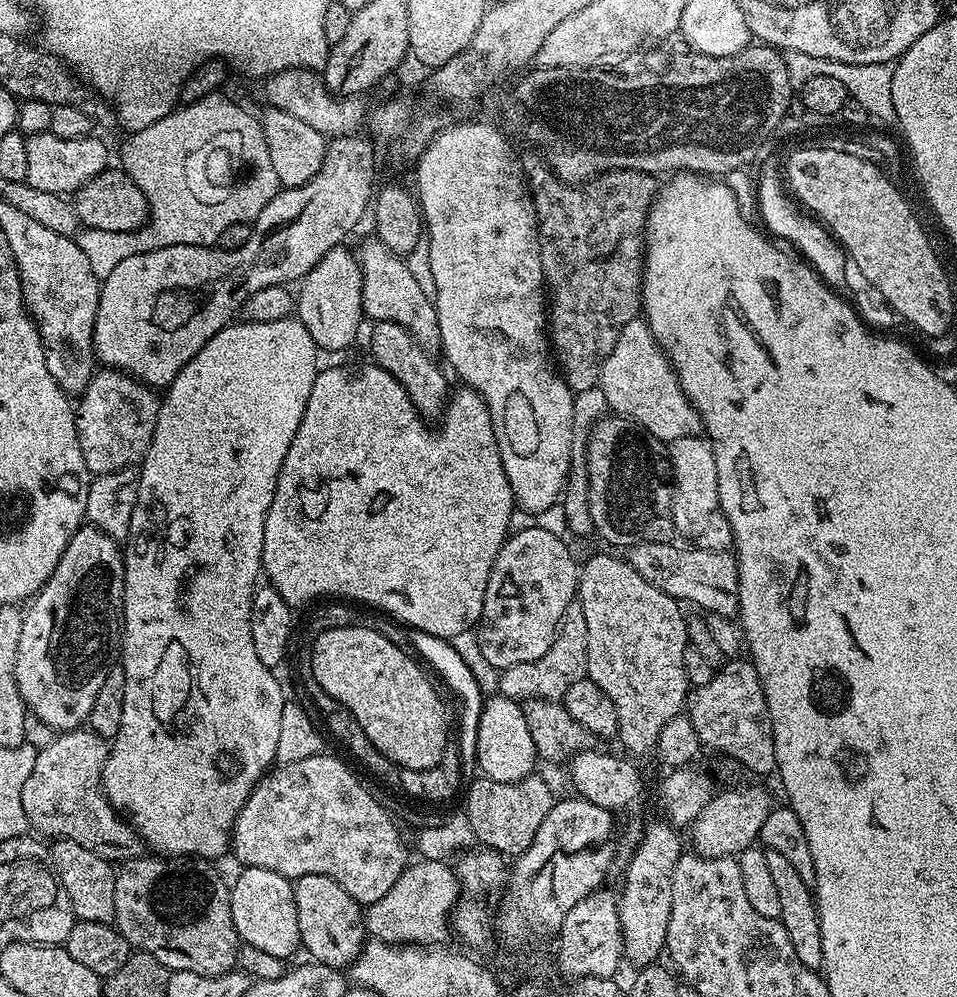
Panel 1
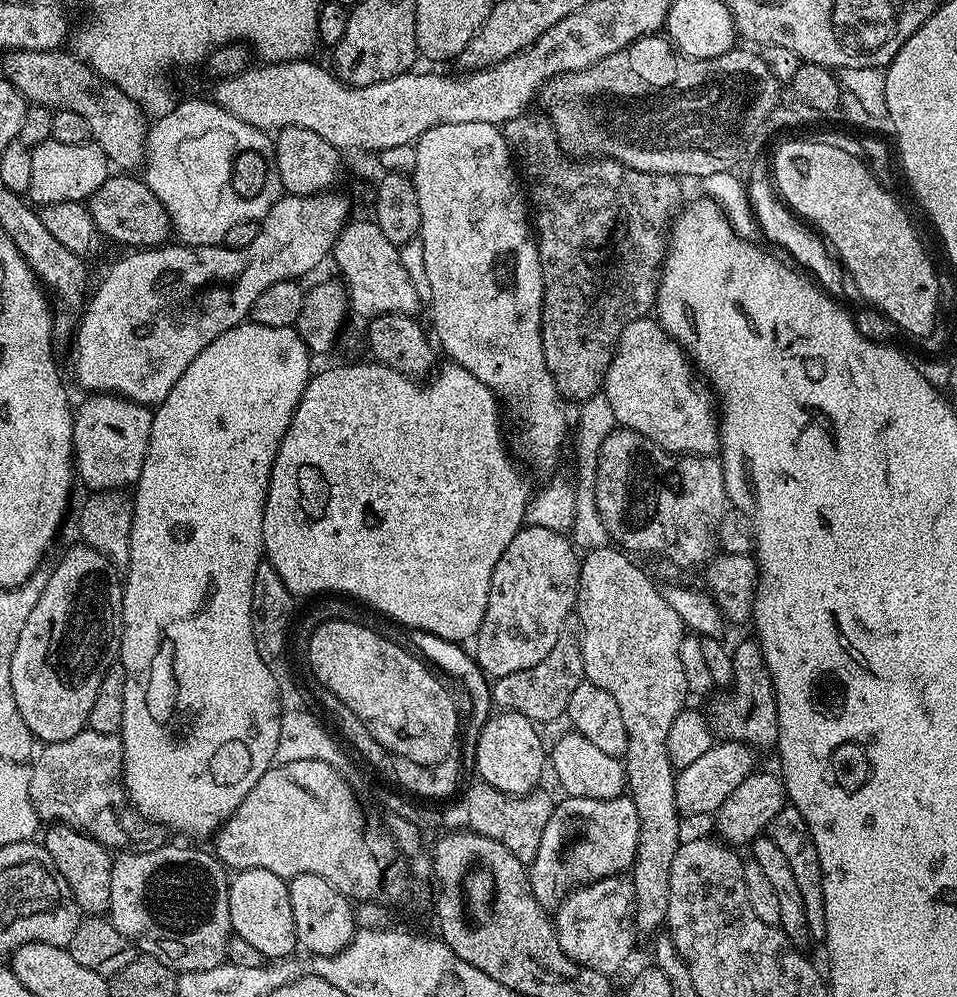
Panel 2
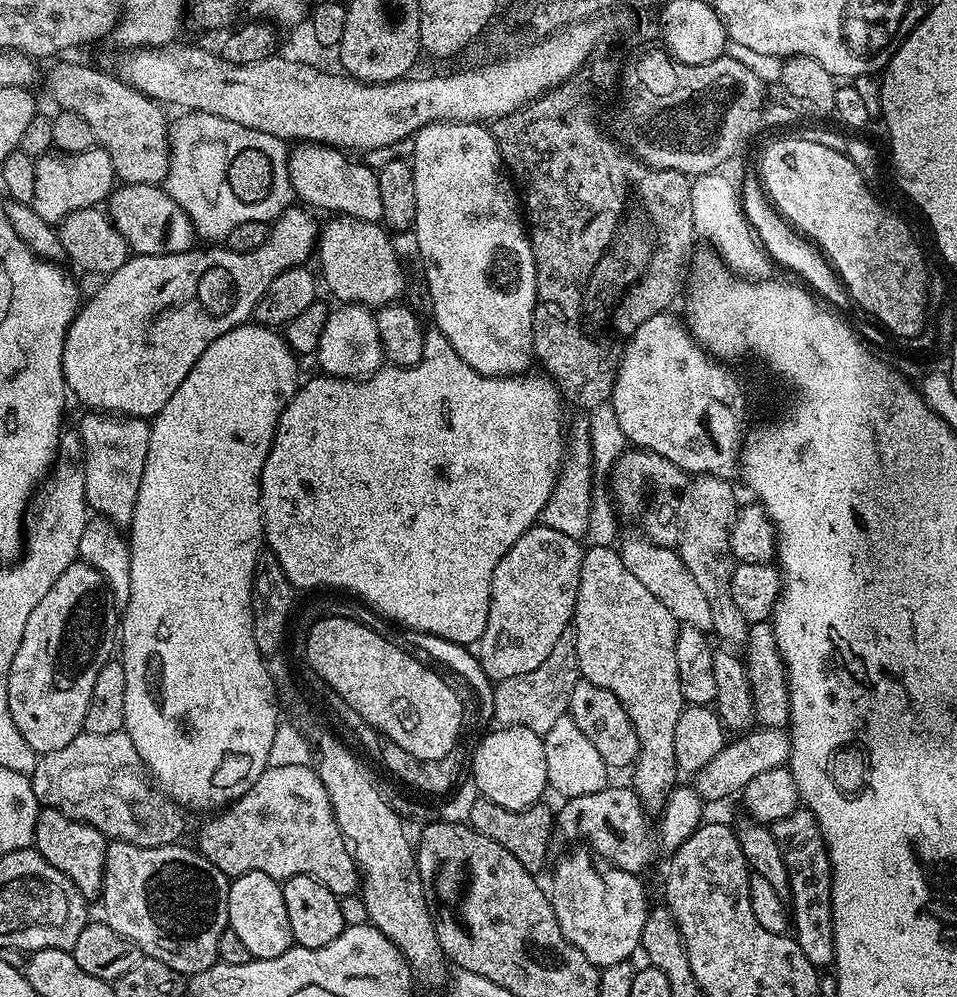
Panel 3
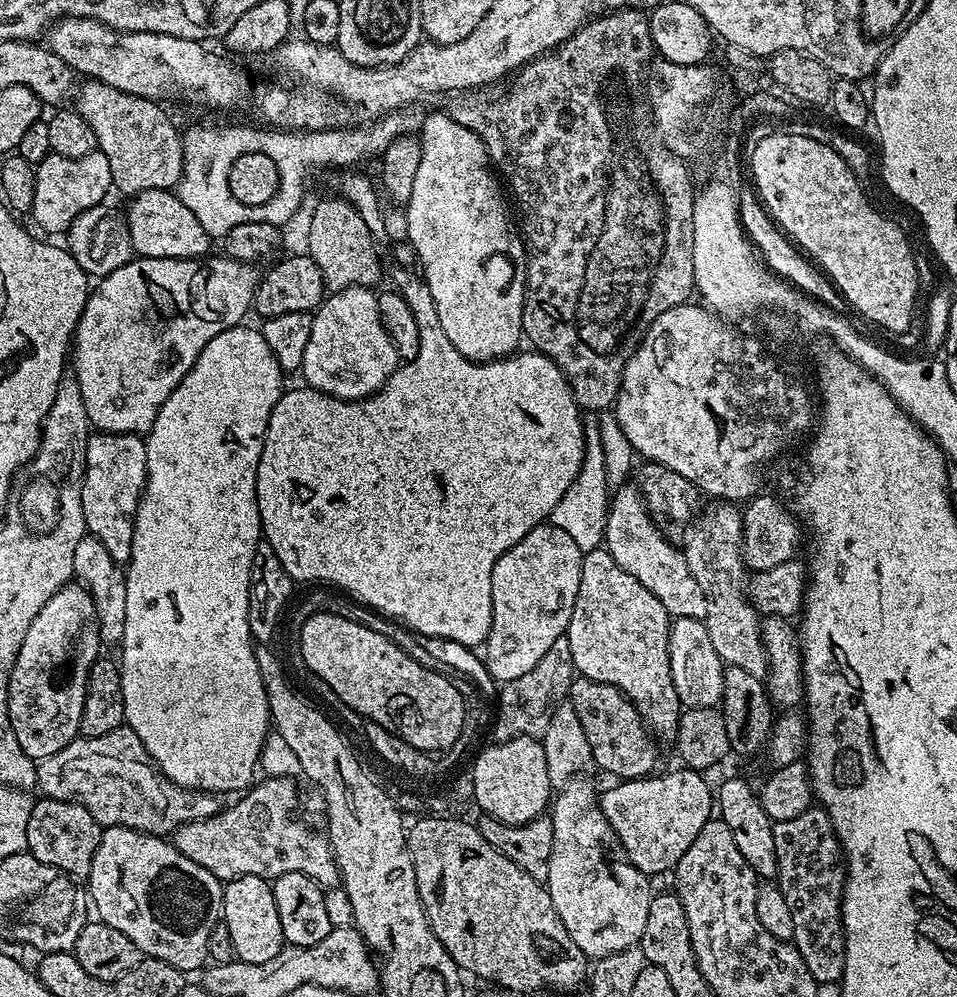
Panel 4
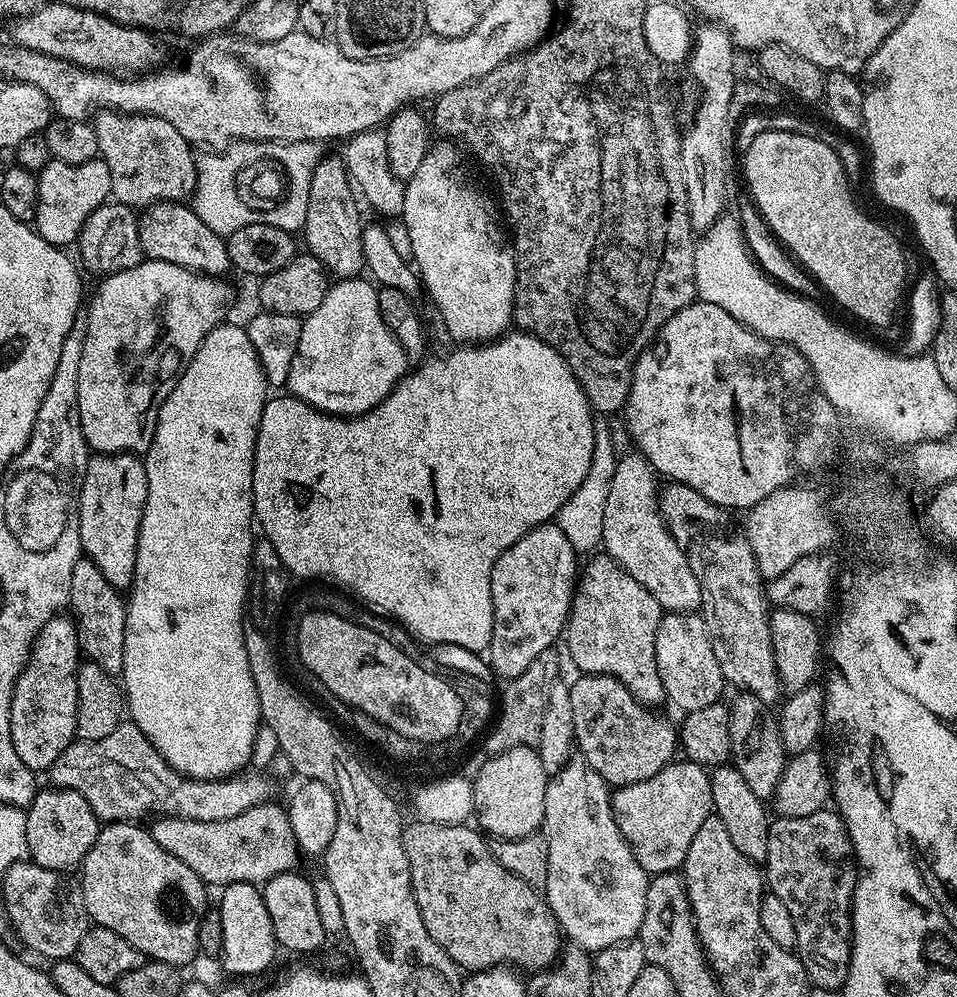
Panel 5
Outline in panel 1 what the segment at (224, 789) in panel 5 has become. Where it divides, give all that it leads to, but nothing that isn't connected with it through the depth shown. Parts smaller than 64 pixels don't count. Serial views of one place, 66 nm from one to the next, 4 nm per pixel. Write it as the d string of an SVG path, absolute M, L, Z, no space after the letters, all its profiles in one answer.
M77 730L53 735L52 741L36 753L34 770L22 786L22 810L26 810L29 825L41 837L57 840L73 840L86 850L94 850L103 860L109 862L127 862L138 860L145 855L146 845L142 837L132 829L131 824L120 813L115 812L104 793L104 767L110 751L109 741L103 740L91 730Z

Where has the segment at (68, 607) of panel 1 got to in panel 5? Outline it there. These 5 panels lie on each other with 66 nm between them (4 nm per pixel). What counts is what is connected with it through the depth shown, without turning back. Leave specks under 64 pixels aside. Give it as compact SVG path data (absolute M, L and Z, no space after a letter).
M57 614L42 626L42 630L32 642L32 652L24 669L16 679L10 710L10 734L14 742L14 750L18 750L18 758L26 762L31 772L47 773L52 764L76 740L76 707L78 706L78 690L76 689L76 671L82 663L80 636L76 632L75 619L67 615Z

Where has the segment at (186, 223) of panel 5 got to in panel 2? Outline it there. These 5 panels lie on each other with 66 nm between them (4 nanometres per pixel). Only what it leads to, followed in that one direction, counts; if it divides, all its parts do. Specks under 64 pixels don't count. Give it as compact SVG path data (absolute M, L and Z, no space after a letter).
M109 175L108 180L102 182L102 186L98 186L98 190L88 197L86 207L101 237L108 239L109 236L120 244L129 244L129 249L154 248L169 239L170 225L166 210L162 202L154 198L154 190L150 190L150 186L146 186L139 175Z

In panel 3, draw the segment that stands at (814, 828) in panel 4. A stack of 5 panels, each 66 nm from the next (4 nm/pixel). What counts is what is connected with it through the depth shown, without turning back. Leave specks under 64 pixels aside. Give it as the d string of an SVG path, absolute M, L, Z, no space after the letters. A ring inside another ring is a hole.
M801 806L786 818L775 820L771 824L774 842L782 850L782 862L786 862L786 874L790 878L790 928L794 938L810 958L817 970L833 963L834 954L834 910L832 909L832 867L822 830L814 814ZM796 931L796 932L795 932Z

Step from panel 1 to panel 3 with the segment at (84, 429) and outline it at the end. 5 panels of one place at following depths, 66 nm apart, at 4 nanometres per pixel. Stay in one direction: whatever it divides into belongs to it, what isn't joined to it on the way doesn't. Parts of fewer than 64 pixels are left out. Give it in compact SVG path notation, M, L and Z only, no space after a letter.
M88 414L78 425L78 431L84 447L84 499L87 500L89 509L97 517L110 520L117 526L131 525L150 442L149 421L139 416Z

